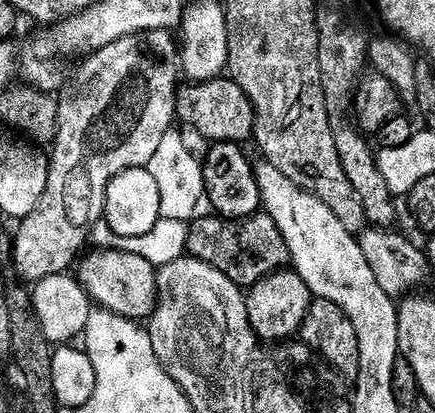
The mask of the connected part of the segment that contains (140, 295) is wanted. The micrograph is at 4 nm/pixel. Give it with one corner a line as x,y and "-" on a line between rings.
122,250
95,252
85,261
81,260
79,268
80,266
81,283
84,284
90,297
105,310
136,322
148,321
156,311
159,295
157,291
158,269
147,258

